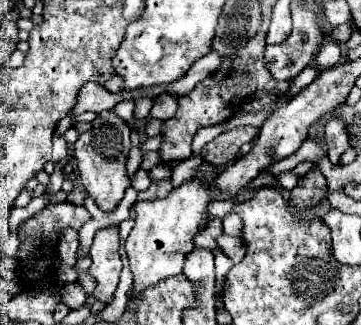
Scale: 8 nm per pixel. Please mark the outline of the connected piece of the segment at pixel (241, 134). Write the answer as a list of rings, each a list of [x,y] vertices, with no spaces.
[[[238,126],[238,128],[226,130],[202,148],[202,158],[210,166],[228,164],[240,152],[240,146],[244,142],[250,142],[256,134],[258,134],[258,128],[254,126]]]

